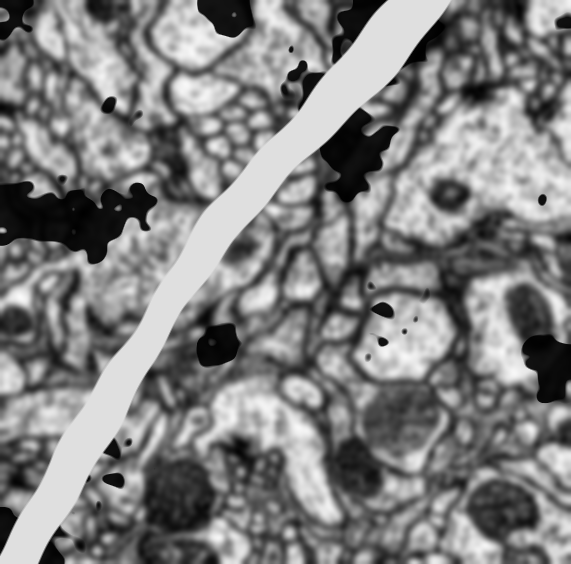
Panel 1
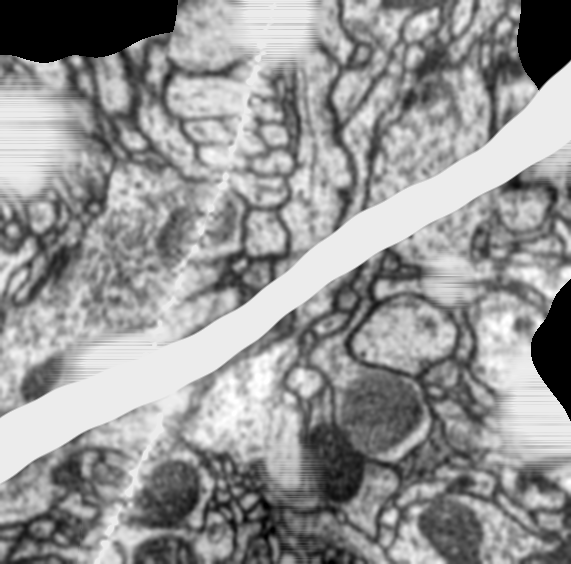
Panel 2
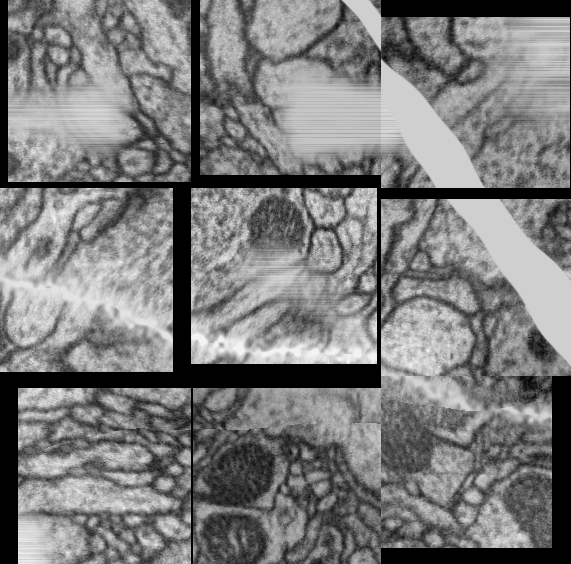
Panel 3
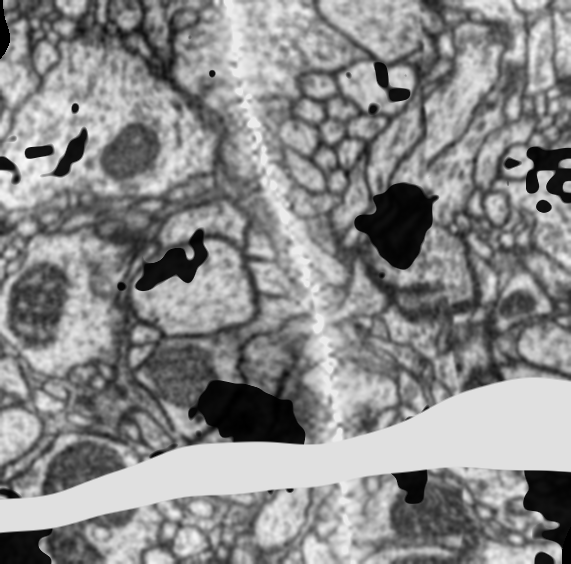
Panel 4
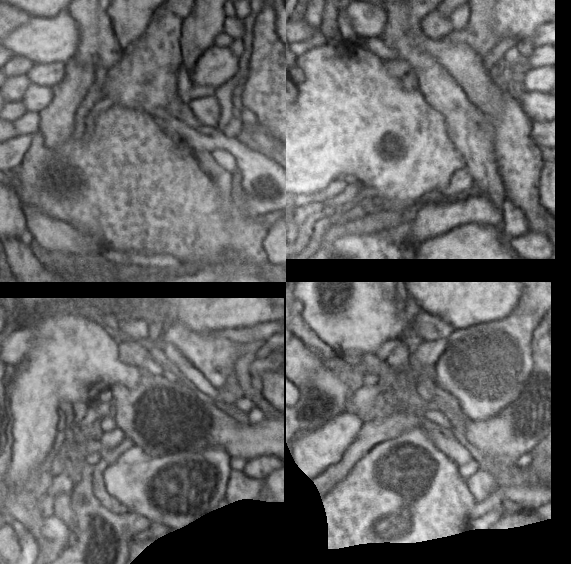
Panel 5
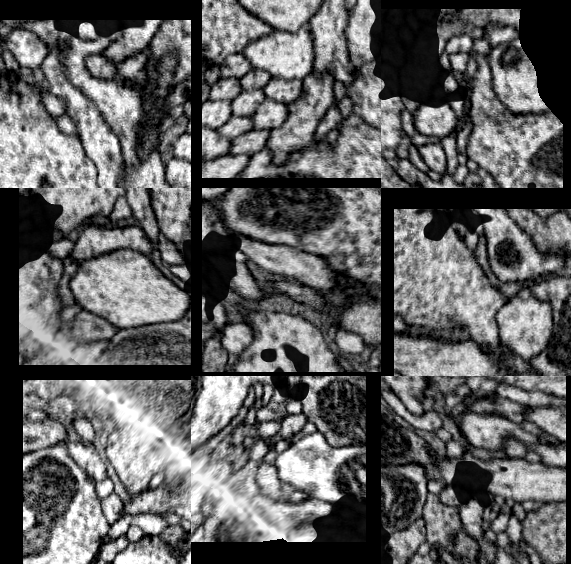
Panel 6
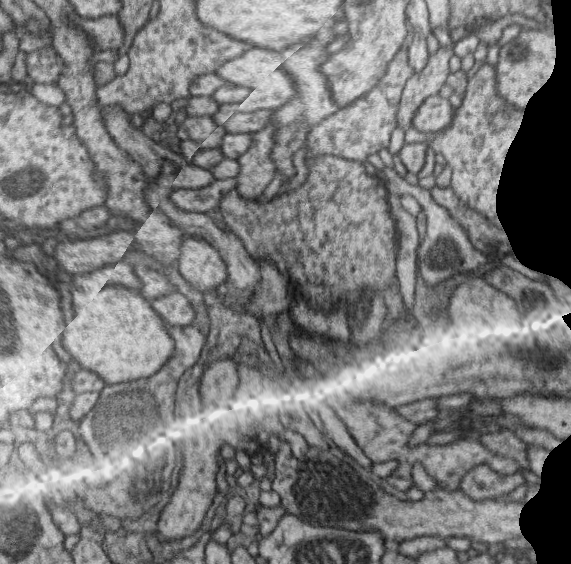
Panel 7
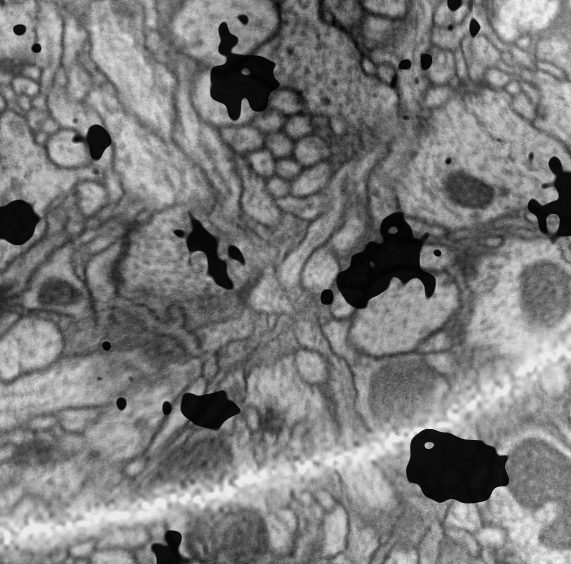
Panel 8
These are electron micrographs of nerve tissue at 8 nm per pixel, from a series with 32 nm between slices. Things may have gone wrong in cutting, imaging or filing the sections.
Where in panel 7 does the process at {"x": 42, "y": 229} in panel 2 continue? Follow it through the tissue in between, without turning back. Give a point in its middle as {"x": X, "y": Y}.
{"x": 412, "y": 156}

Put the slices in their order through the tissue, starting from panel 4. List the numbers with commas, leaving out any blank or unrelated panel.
4, 8, 7, 1, 5, 6, 3, 2

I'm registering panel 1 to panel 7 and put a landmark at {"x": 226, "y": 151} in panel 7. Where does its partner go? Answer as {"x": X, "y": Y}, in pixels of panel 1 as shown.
{"x": 225, "y": 151}

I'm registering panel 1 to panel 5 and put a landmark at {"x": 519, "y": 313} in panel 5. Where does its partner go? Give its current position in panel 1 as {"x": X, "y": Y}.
{"x": 362, "y": 379}

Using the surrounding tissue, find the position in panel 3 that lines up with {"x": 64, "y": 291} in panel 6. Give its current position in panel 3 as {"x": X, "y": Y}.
{"x": 478, "y": 348}

